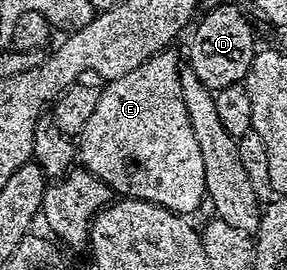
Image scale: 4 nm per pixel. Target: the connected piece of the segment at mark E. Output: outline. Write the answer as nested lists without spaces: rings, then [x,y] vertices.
[[[174,50],[157,52],[152,58],[148,58],[140,66],[136,66],[136,70],[124,74],[124,78],[109,81],[99,91],[96,110],[92,110],[92,115],[88,118],[88,126],[84,126],[81,136],[77,137],[76,152],[80,157],[81,167],[91,172],[96,178],[100,178],[100,182],[107,184],[111,193],[117,194],[119,197],[158,204],[162,208],[167,208],[169,212],[179,214],[191,214],[190,212],[196,211],[201,204],[204,204],[207,199],[204,154],[196,142],[196,134],[192,134],[192,122],[188,118],[188,110],[184,110],[184,98],[180,90],[180,63],[178,64],[178,56],[174,53]]]

